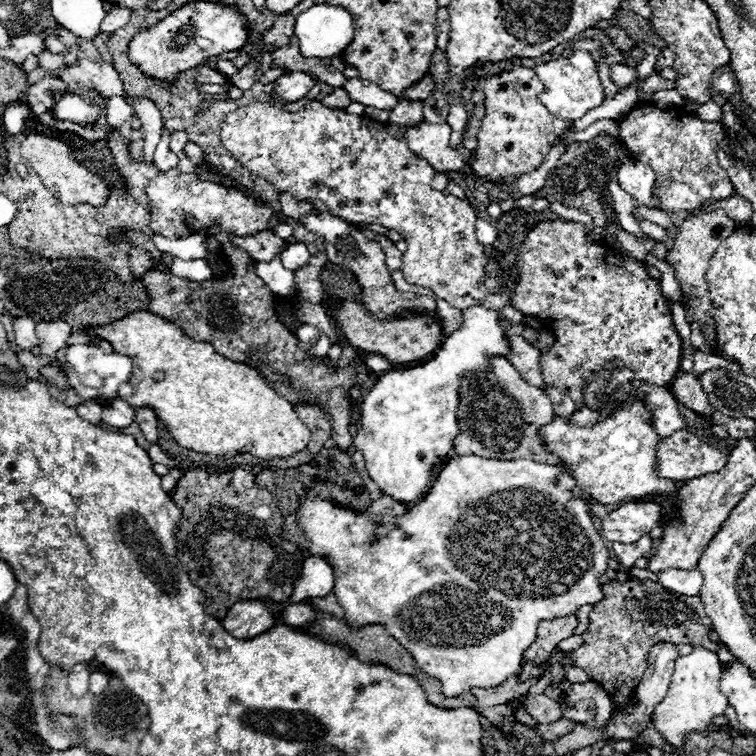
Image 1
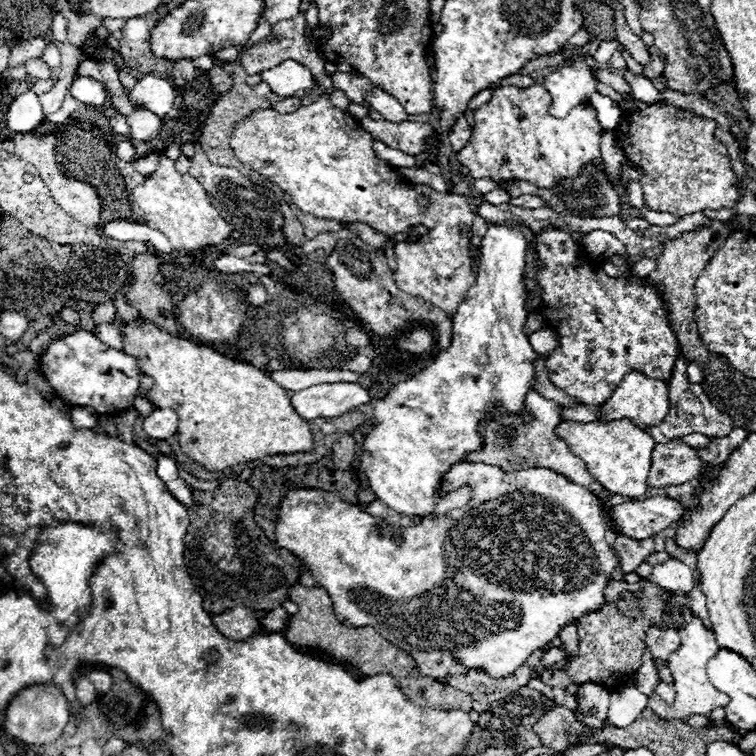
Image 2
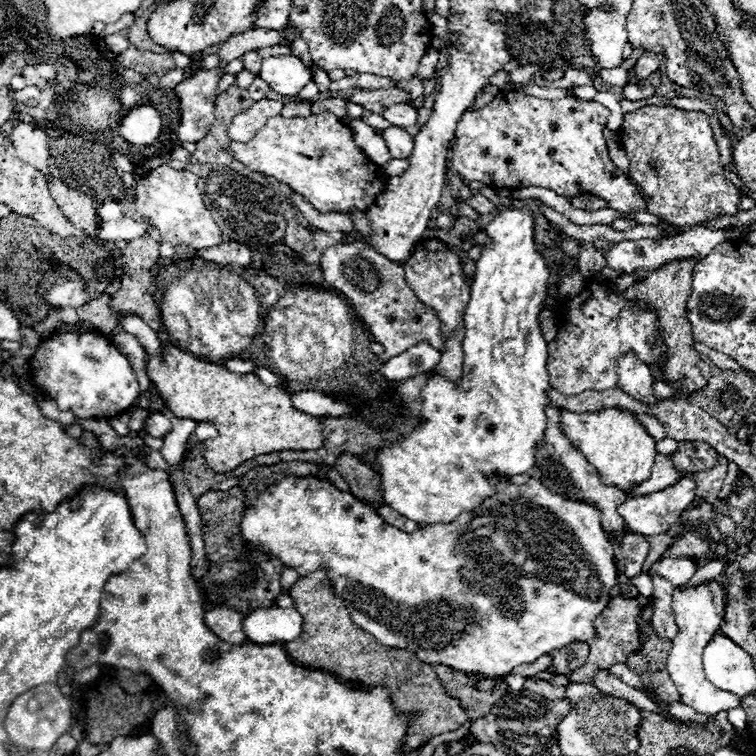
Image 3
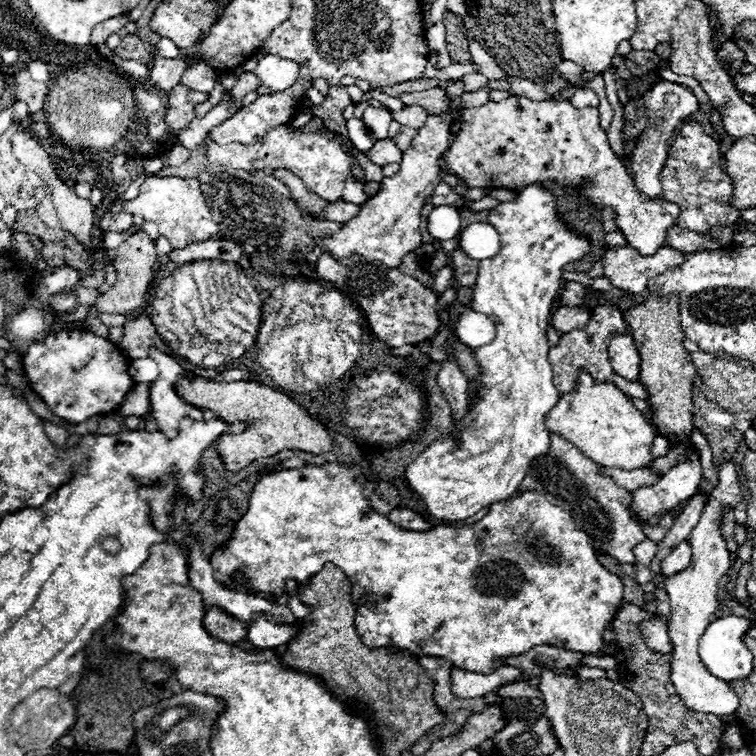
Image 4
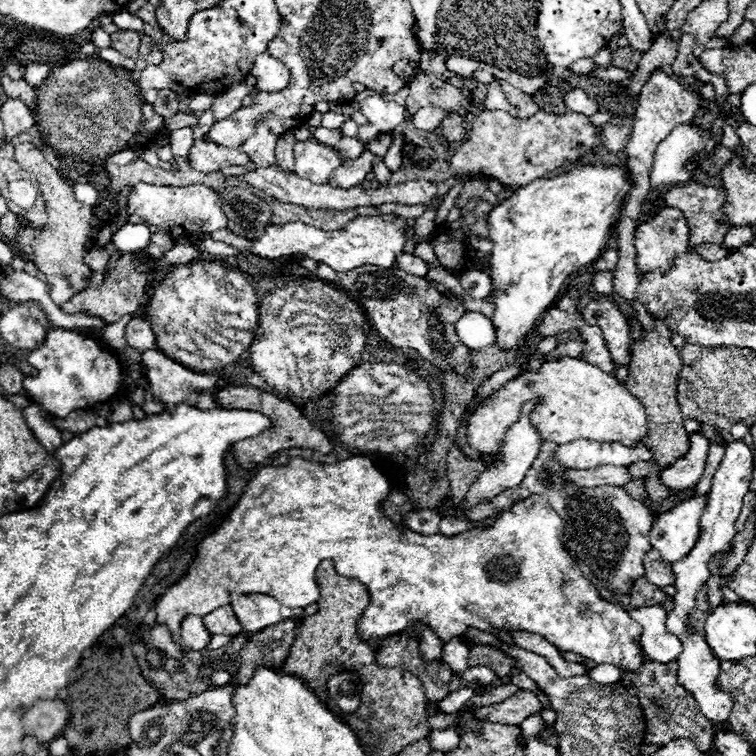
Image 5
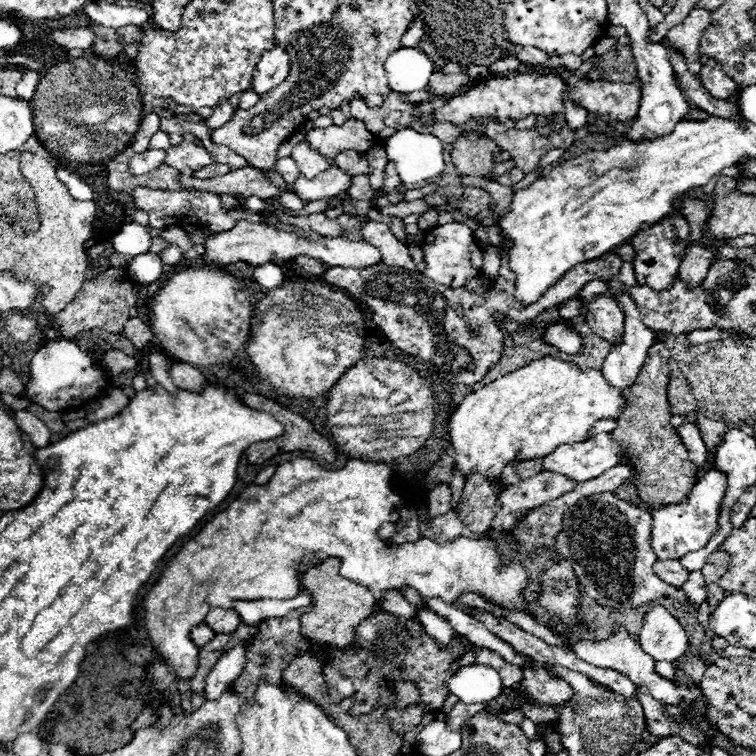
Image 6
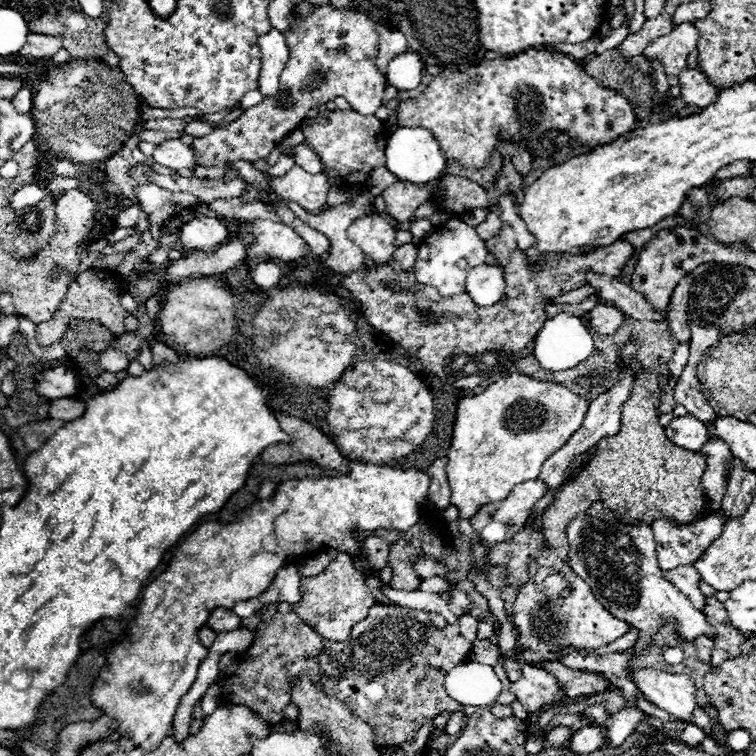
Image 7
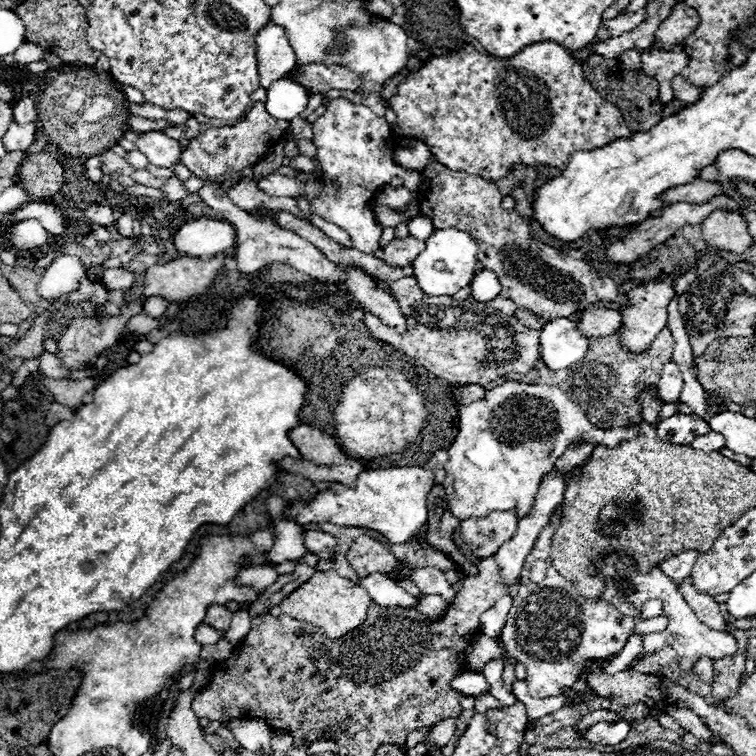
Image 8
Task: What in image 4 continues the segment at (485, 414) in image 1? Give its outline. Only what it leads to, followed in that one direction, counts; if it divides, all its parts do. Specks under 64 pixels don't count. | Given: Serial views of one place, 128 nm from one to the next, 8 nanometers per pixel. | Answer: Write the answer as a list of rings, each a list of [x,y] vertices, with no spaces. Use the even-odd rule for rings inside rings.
[[[550,434],[548,452],[536,458],[536,464],[532,464],[530,468],[530,476],[522,480],[520,490],[538,490],[542,494],[548,494],[548,500],[552,500],[552,504],[566,510],[576,524],[584,526],[598,554],[614,556],[620,564],[634,566],[634,546],[640,544],[646,534],[642,528],[644,524],[640,524],[636,514],[630,514],[628,510],[628,506],[632,504],[632,492],[620,488],[612,478],[598,476],[596,468],[598,466],[568,440],[558,434]]]

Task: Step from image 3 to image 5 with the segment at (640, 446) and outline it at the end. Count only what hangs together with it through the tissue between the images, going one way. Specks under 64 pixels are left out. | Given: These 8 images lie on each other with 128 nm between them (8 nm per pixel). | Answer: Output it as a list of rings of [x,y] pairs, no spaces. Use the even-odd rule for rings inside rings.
[[[564,356],[560,360],[544,362],[538,372],[518,374],[480,406],[476,406],[466,422],[468,444],[480,454],[496,456],[502,450],[508,426],[518,422],[522,404],[530,400],[538,400],[536,408],[530,412],[530,420],[544,442],[566,444],[568,440],[586,438],[596,442],[622,442],[628,446],[638,446],[640,438],[648,432],[646,412],[636,396],[632,396],[620,382],[602,372],[598,366]]]

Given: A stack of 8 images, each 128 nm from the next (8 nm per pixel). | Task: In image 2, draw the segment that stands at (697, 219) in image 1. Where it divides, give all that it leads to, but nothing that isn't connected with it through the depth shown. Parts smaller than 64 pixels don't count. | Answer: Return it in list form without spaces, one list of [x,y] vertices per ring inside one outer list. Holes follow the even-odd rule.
[[[718,220],[712,222],[712,228],[700,228],[700,232],[686,232],[684,236],[674,238],[664,244],[664,252],[656,260],[656,270],[644,278],[644,284],[652,286],[652,288],[658,288],[658,284],[664,286],[662,300],[668,310],[668,322],[676,334],[680,354],[684,354],[688,362],[698,362],[704,370],[708,368],[712,354],[704,348],[704,344],[698,336],[698,328],[694,324],[694,310],[696,310],[694,282],[700,276],[700,272],[704,270],[704,266],[708,264],[710,256],[716,252],[716,248],[720,248],[720,244],[724,244],[724,240],[728,236],[730,236],[728,228],[724,228],[724,224]]]

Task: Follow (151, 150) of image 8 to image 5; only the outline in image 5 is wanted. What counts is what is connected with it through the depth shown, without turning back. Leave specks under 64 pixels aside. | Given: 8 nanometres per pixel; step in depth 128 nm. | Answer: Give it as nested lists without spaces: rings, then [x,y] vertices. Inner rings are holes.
[[[196,140],[190,148],[188,162],[192,168],[200,172],[214,172],[224,166],[244,166],[250,160],[244,154],[236,152],[234,148],[224,148],[224,146],[208,144],[204,140]]]

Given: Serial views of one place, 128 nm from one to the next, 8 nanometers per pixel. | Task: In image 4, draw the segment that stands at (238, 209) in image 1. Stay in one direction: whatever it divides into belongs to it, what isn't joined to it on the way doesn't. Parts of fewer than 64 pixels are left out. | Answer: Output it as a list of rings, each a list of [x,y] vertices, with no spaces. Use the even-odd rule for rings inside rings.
[[[148,176],[140,186],[140,194],[134,200],[124,202],[122,211],[156,222],[160,228],[160,234],[170,240],[172,248],[184,248],[184,244],[204,242],[218,236],[218,224],[212,218],[206,196],[200,190],[200,182],[194,178],[182,180],[174,176],[168,176],[168,178]]]

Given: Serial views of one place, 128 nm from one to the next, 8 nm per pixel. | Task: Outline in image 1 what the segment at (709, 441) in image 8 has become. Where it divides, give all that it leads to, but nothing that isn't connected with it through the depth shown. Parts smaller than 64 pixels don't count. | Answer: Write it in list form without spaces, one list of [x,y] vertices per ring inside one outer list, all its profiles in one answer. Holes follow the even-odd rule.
[[[668,568],[662,570],[658,574],[658,582],[666,588],[666,590],[674,590],[686,596],[698,596],[700,588],[702,588],[702,576],[700,572],[694,570],[678,570],[678,568]]]

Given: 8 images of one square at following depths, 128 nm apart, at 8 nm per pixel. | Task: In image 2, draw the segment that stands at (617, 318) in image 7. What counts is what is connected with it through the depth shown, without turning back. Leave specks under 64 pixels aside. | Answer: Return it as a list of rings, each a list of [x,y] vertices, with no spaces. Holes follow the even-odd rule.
[[[632,370],[622,378],[616,392],[602,408],[606,412],[602,420],[630,418],[640,428],[660,424],[670,408],[668,384]]]

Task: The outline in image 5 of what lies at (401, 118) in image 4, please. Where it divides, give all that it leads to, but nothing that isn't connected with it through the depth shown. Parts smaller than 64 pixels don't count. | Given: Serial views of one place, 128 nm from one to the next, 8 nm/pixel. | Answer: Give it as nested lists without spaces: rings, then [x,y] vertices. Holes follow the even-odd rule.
[[[424,106],[424,108],[420,108],[414,116],[412,116],[412,122],[414,122],[414,126],[418,128],[418,130],[424,130],[424,132],[432,132],[432,130],[436,130],[440,124],[442,124],[442,120],[446,118],[446,110],[442,110],[442,108],[438,108],[438,106]]]

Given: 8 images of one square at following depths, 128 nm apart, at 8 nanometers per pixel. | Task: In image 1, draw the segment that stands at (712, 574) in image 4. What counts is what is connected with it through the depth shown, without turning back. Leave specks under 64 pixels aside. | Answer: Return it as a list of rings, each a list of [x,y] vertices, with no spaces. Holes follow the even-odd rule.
[[[694,646],[690,654],[676,658],[668,696],[660,704],[656,704],[652,720],[654,720],[654,726],[658,728],[658,732],[662,736],[666,736],[666,740],[672,746],[682,748],[684,734],[688,734],[692,730],[710,730],[712,728],[710,720],[714,716],[722,716],[726,708],[728,708],[728,698],[720,692],[718,654],[712,650],[706,650],[702,646]]]

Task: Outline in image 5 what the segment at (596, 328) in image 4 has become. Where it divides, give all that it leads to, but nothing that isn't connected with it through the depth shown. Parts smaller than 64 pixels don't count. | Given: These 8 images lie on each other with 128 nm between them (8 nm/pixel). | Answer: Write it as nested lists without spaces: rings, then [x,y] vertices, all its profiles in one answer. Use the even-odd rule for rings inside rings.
[[[574,338],[574,340],[566,340],[562,344],[558,344],[558,348],[554,352],[550,352],[546,356],[546,360],[556,360],[560,356],[572,356],[572,358],[580,358],[582,354],[582,348],[584,348],[584,340],[582,338]]]

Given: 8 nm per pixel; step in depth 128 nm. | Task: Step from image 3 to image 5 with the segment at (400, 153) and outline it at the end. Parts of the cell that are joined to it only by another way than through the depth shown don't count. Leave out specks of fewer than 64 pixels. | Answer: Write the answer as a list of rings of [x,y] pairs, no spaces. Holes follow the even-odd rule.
[[[368,150],[356,158],[356,160],[346,160],[340,168],[336,168],[336,172],[332,172],[332,176],[328,178],[328,184],[332,188],[356,188],[360,186],[360,182],[364,180],[364,176],[370,172],[370,166],[374,162],[380,162],[380,158],[376,158],[374,154],[370,154]]]

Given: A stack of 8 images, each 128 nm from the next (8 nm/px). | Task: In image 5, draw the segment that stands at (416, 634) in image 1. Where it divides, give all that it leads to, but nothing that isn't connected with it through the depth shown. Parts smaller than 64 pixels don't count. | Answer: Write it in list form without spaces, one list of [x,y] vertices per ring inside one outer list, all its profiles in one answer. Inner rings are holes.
[[[352,456],[348,460],[342,460],[338,464],[320,464],[320,462],[310,462],[310,460],[304,460],[304,458],[290,458],[284,466],[276,466],[276,468],[262,468],[250,482],[248,486],[244,488],[238,504],[234,506],[234,510],[230,512],[230,516],[212,532],[208,534],[198,550],[196,550],[196,556],[194,560],[190,562],[188,566],[188,572],[184,578],[180,578],[176,584],[172,584],[170,588],[166,588],[166,592],[156,600],[154,604],[154,612],[156,612],[156,622],[158,624],[166,624],[166,628],[170,630],[174,642],[180,642],[180,624],[186,616],[190,614],[196,614],[196,616],[206,616],[208,612],[212,612],[214,608],[220,608],[220,606],[226,606],[230,604],[230,594],[236,592],[236,594],[266,594],[266,596],[272,596],[276,600],[280,600],[282,604],[288,604],[288,606],[308,606],[308,604],[314,604],[318,600],[318,586],[316,586],[316,580],[314,580],[314,574],[316,574],[316,568],[320,566],[322,560],[332,560],[336,564],[336,572],[340,576],[346,576],[346,578],[356,578],[360,584],[366,586],[366,590],[370,592],[370,606],[366,608],[364,616],[360,618],[358,622],[358,632],[360,632],[360,638],[362,640],[368,640],[368,638],[384,638],[384,636],[392,636],[396,632],[408,632],[412,638],[416,638],[414,634],[414,628],[412,628],[412,622],[414,620],[420,620],[424,624],[428,624],[432,628],[432,632],[436,632],[438,638],[442,640],[450,640],[452,636],[460,636],[468,646],[474,646],[472,642],[466,640],[464,636],[464,628],[472,626],[472,628],[480,628],[480,630],[486,630],[486,632],[492,632],[496,634],[494,628],[500,628],[500,630],[526,630],[526,632],[534,632],[534,634],[540,634],[544,638],[548,638],[548,642],[552,642],[556,648],[560,650],[568,650],[568,652],[574,652],[578,656],[584,656],[596,664],[612,664],[616,666],[620,672],[638,672],[644,664],[644,652],[642,652],[642,646],[640,646],[640,634],[642,634],[642,628],[640,624],[636,624],[626,610],[602,600],[598,596],[598,592],[594,590],[594,586],[590,584],[590,580],[586,580],[582,576],[582,572],[578,570],[578,566],[574,564],[574,560],[568,556],[568,550],[564,548],[564,522],[560,520],[560,516],[552,510],[552,506],[548,504],[546,498],[542,498],[540,494],[532,494],[530,498],[522,500],[520,504],[514,506],[514,510],[506,510],[506,512],[500,512],[498,518],[494,520],[494,524],[490,526],[484,526],[484,528],[472,528],[472,530],[466,530],[464,534],[458,534],[458,536],[442,536],[442,534],[436,534],[436,536],[420,536],[416,532],[400,532],[396,526],[392,526],[392,522],[382,514],[382,500],[388,496],[390,492],[390,482],[386,480],[386,476],[374,466],[374,462],[366,456]]]

